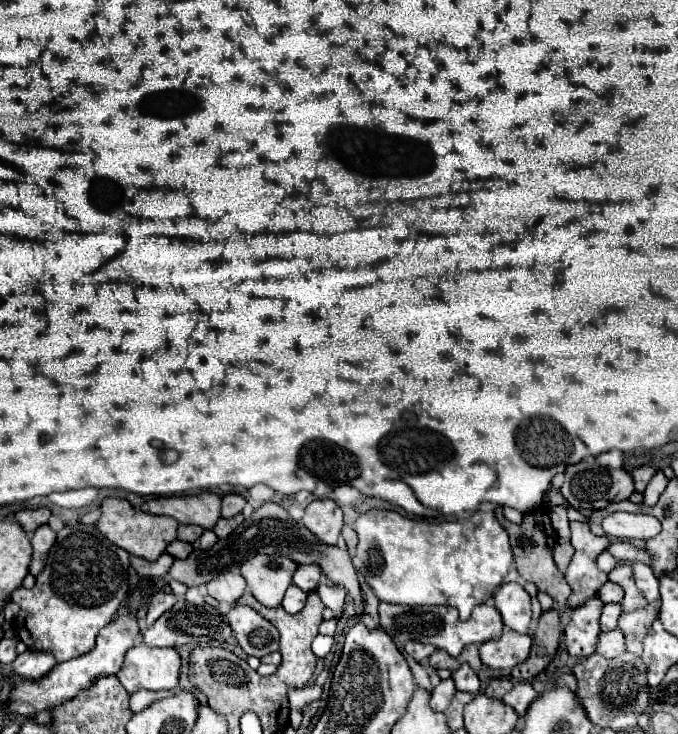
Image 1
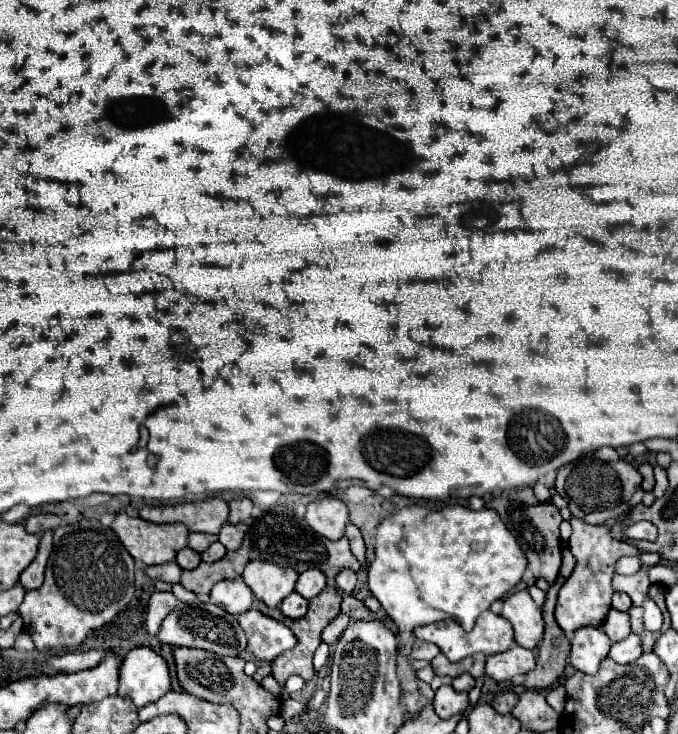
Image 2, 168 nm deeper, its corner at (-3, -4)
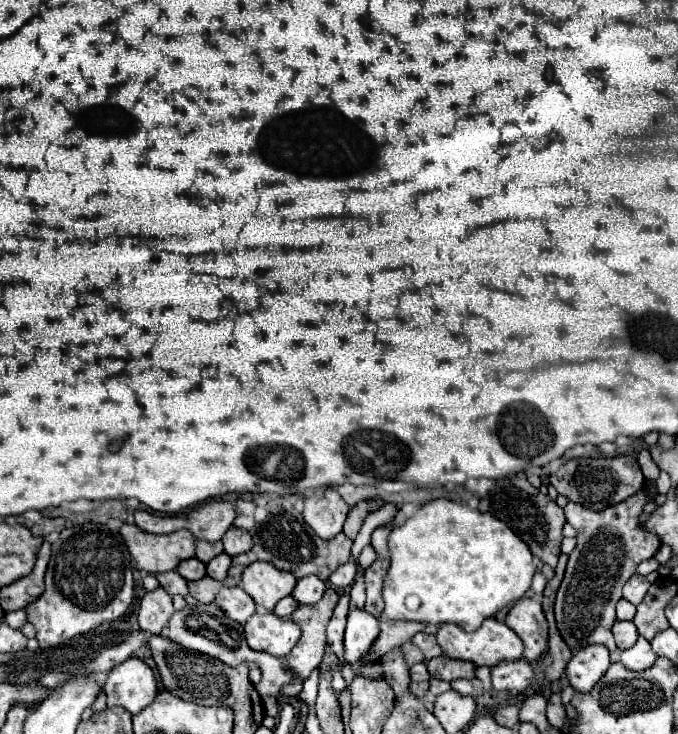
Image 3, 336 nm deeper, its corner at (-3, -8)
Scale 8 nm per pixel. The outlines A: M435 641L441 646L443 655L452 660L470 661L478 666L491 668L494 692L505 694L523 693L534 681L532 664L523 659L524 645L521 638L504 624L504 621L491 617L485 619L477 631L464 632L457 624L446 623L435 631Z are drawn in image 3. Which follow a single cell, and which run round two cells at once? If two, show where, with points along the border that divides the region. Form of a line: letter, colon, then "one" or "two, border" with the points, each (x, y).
A: two, border (521, 658), (504, 660), (490, 667)

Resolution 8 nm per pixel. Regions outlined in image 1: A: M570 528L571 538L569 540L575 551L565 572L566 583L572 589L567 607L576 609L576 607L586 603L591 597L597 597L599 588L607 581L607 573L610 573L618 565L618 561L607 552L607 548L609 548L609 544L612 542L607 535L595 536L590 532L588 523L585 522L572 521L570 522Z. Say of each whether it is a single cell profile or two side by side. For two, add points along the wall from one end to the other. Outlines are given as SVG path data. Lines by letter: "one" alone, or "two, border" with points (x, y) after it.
A: two, border (606, 551), (604, 550), (595, 559), (595, 564), (606, 573)

